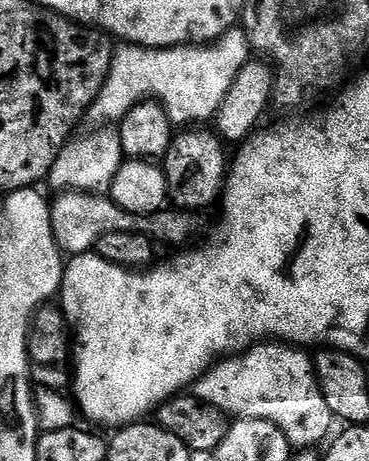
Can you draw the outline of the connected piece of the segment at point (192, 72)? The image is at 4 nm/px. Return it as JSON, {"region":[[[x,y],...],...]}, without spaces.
{"region":[[[240,30],[226,32],[212,46],[144,48],[142,44],[122,43],[114,51],[109,77],[105,79],[103,90],[92,106],[92,115],[102,116],[105,122],[117,122],[137,104],[156,98],[164,105],[173,122],[212,121],[220,111],[239,70],[249,63],[249,50],[250,37]]]}

